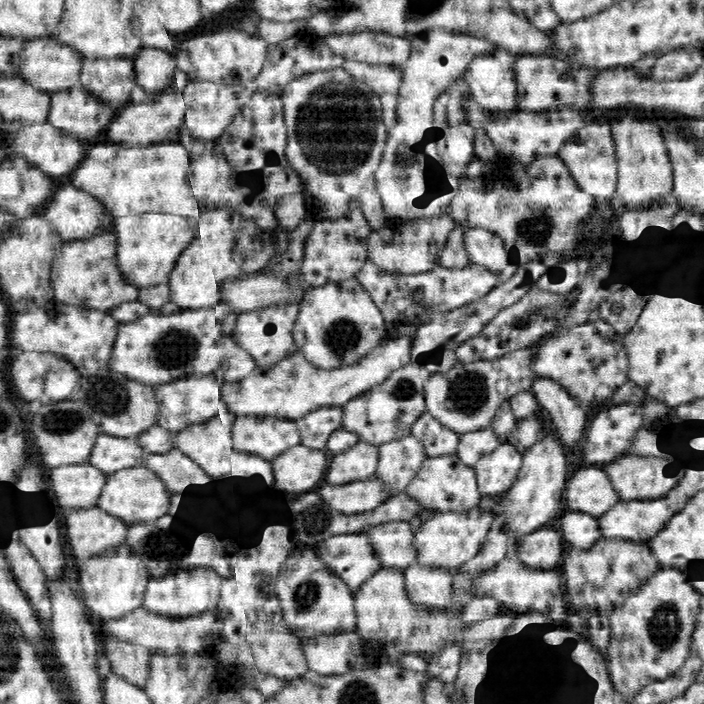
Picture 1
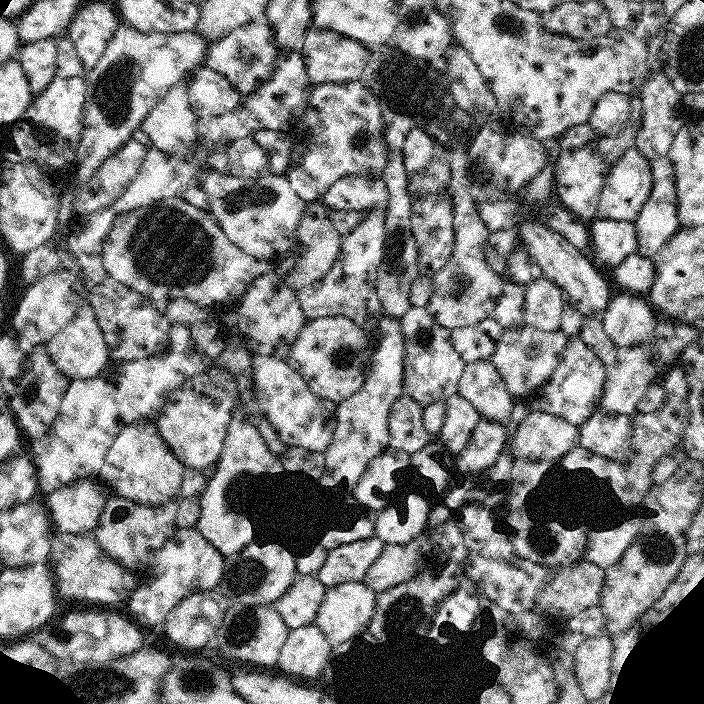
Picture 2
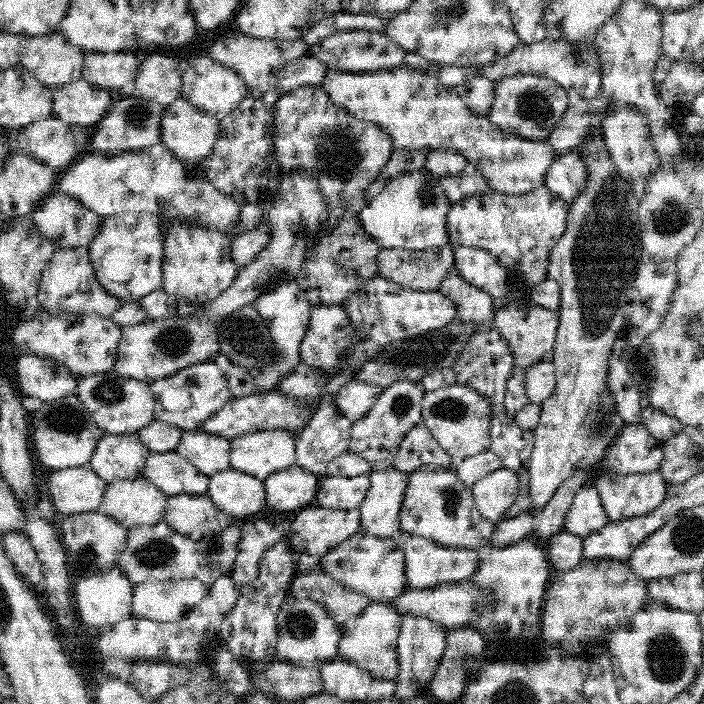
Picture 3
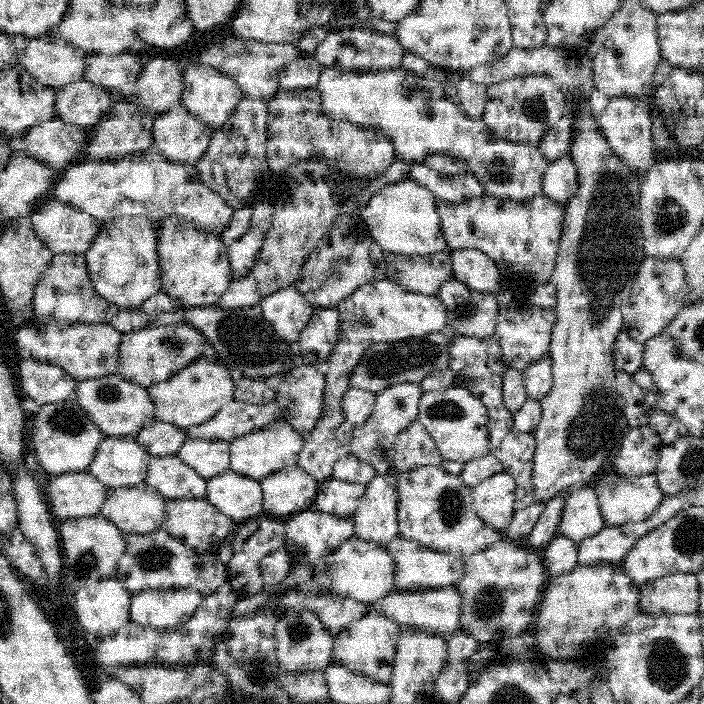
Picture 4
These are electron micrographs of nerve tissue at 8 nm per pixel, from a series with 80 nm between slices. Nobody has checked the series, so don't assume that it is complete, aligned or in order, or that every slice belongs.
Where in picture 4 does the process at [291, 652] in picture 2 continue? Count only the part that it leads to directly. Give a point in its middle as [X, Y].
[71, 496]

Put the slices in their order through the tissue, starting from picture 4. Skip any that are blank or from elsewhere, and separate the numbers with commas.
4, 3, 2, 1

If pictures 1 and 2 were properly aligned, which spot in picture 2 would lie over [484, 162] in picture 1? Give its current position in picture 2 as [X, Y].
[278, 141]

